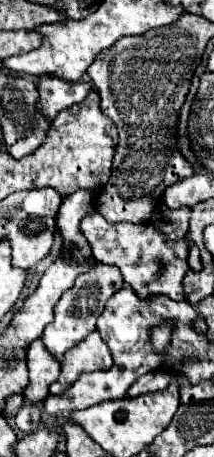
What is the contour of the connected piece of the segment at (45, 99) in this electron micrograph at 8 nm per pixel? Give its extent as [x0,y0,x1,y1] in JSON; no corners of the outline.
[36,76,92,122]

